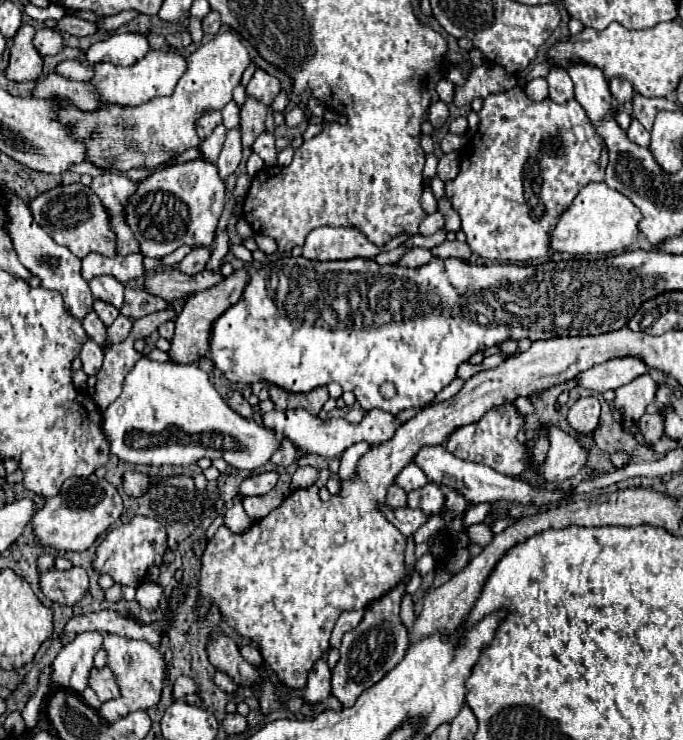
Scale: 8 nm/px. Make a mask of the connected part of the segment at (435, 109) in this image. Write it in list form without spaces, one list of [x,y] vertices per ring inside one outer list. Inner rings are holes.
[[[437,102],[437,104],[433,104],[431,108],[429,108],[429,122],[435,126],[435,128],[441,128],[445,122],[447,122],[447,118],[449,118],[449,108],[447,108],[447,104],[445,102]]]

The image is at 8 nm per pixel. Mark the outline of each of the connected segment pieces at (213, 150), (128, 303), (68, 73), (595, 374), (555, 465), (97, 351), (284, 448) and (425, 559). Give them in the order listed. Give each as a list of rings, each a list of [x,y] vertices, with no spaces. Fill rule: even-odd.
[[[219,124],[219,126],[213,130],[213,134],[207,136],[207,138],[201,142],[201,146],[199,146],[201,158],[205,158],[207,162],[215,162],[217,156],[219,156],[219,152],[221,152],[221,146],[223,146],[223,142],[225,142],[225,134],[227,134],[225,126]]]
[[[127,288],[125,290],[125,306],[121,308],[121,312],[133,320],[143,318],[147,314],[153,314],[157,310],[165,310],[169,306],[167,300],[149,294],[145,288]]]
[[[79,60],[61,62],[61,64],[57,64],[55,72],[65,74],[65,78],[73,78],[73,80],[81,80],[81,82],[87,82],[93,76],[93,72],[87,66],[83,66]]]
[[[613,358],[609,362],[597,364],[585,372],[577,374],[573,380],[581,388],[603,394],[607,390],[615,390],[619,386],[629,384],[633,378],[637,378],[641,374],[649,374],[649,368],[639,358]]]
[[[549,426],[551,448],[541,470],[547,482],[563,482],[565,478],[575,476],[587,462],[587,448],[579,440],[557,426]]]
[[[87,340],[81,348],[81,362],[83,362],[83,370],[89,376],[95,376],[101,370],[103,364],[103,348],[97,346],[93,340]]]
[[[281,440],[281,444],[279,444],[279,448],[275,450],[275,454],[271,456],[271,460],[277,464],[277,468],[279,470],[283,470],[283,468],[287,468],[293,460],[297,458],[297,448],[289,442],[289,440]]]
[[[427,552],[427,554],[423,554],[423,556],[417,560],[415,568],[421,572],[421,576],[425,576],[429,570],[435,568],[435,560],[437,560],[437,558],[433,558],[433,556]]]

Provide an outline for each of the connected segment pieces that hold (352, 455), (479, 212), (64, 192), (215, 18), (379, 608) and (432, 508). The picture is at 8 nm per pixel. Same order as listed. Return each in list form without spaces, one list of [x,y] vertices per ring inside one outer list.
[[[357,442],[357,444],[349,446],[349,448],[341,454],[341,468],[339,468],[339,478],[341,478],[341,480],[353,478],[357,460],[361,458],[361,454],[365,454],[365,450],[369,450],[369,444],[367,444],[367,442]]]
[[[519,86],[501,94],[491,94],[483,100],[477,136],[479,134],[481,138],[473,138],[467,146],[457,178],[447,182],[445,188],[445,196],[461,216],[461,229],[467,244],[481,258],[497,262],[527,262],[547,256],[549,230],[557,224],[557,214],[573,202],[583,186],[605,178],[605,172],[599,170],[597,164],[603,150],[603,138],[595,132],[577,100],[569,100],[567,104],[555,104],[549,98],[533,102]]]
[[[69,184],[53,188],[41,196],[37,196],[31,204],[31,214],[35,222],[57,242],[67,246],[77,258],[85,258],[89,252],[97,252],[103,256],[117,254],[117,238],[111,230],[111,218],[107,208],[101,204],[97,194],[83,184]]]
[[[211,10],[211,12],[201,20],[201,26],[203,26],[203,32],[205,32],[205,34],[217,34],[219,28],[221,28],[219,14],[217,14],[215,10]]]
[[[409,578],[403,580],[397,588],[393,588],[389,594],[381,596],[377,602],[369,604],[361,624],[343,636],[343,642],[339,648],[341,660],[333,668],[333,680],[331,680],[333,696],[339,698],[343,706],[353,706],[363,690],[377,684],[387,672],[391,672],[403,660],[409,648],[409,636],[407,636],[405,624],[401,622],[399,606],[401,606],[401,598],[405,594],[407,582]]]
[[[429,482],[427,486],[409,492],[407,506],[409,508],[421,508],[427,514],[437,514],[437,510],[441,510],[443,500],[445,500],[445,496],[443,496],[441,488],[437,484],[433,484],[433,482]]]

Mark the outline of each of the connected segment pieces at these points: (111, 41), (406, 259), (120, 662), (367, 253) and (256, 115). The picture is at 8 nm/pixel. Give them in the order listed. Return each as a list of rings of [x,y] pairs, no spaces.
[[[113,34],[105,40],[99,40],[91,44],[87,50],[87,62],[111,62],[117,66],[131,66],[137,60],[141,60],[149,52],[149,42],[143,34]]]
[[[411,248],[411,250],[407,250],[407,252],[395,262],[395,266],[419,268],[419,266],[423,266],[425,262],[429,262],[431,258],[433,258],[433,254],[429,254],[429,250],[425,250],[425,248]]]
[[[107,634],[103,648],[107,650],[107,666],[115,674],[115,682],[119,686],[121,696],[115,700],[103,702],[99,708],[99,714],[107,722],[115,722],[135,710],[147,710],[155,706],[161,698],[163,676],[165,676],[165,662],[163,662],[161,652],[143,640],[131,640],[131,638],[123,638],[117,634]]]
[[[315,228],[303,246],[303,256],[309,260],[351,260],[351,258],[373,258],[379,252],[387,252],[399,247],[409,234],[400,234],[383,248],[373,246],[359,230],[353,228]]]
[[[247,98],[241,108],[241,144],[243,148],[251,148],[255,138],[265,132],[267,106],[261,106],[255,98]]]

